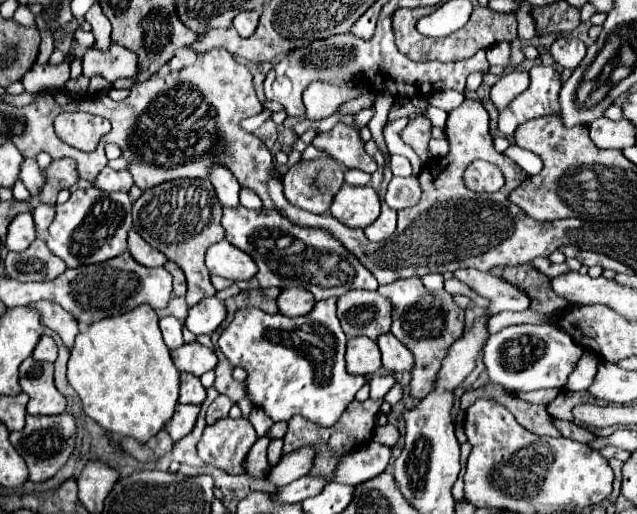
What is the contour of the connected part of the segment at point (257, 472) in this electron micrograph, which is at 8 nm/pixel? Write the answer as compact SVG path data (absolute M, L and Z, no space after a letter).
M258 438L256 444L250 448L246 460L244 460L244 468L246 472L250 472L252 476L266 476L270 472L268 460L266 460L266 448L268 448L270 438Z

